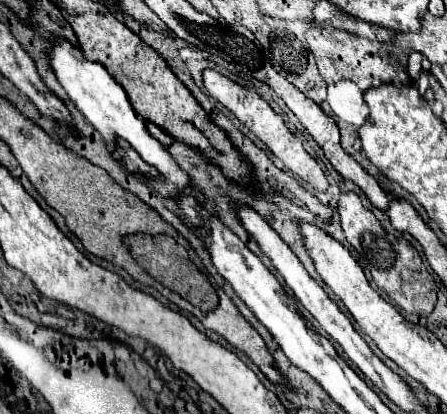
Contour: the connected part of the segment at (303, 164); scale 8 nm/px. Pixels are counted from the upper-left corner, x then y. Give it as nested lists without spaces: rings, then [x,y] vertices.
[[[212,69],[204,71],[204,87],[206,87],[206,93],[212,99],[216,99],[220,105],[224,105],[228,111],[232,111],[244,123],[246,129],[250,129],[258,139],[264,141],[266,147],[286,165],[286,169],[290,169],[294,175],[298,175],[300,179],[304,179],[308,185],[312,185],[318,191],[326,191],[328,189],[328,179],[326,179],[324,171],[320,169],[320,165],[306,153],[306,149],[302,147],[300,139],[288,131],[288,127],[284,125],[282,117],[254,89],[242,87],[242,85],[230,81],[228,77],[224,77],[222,73],[212,71]]]

